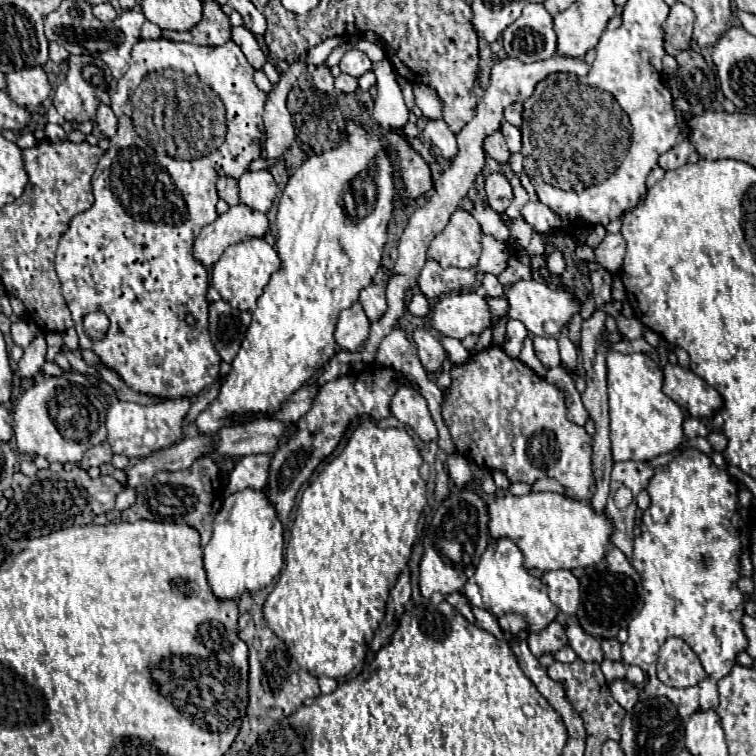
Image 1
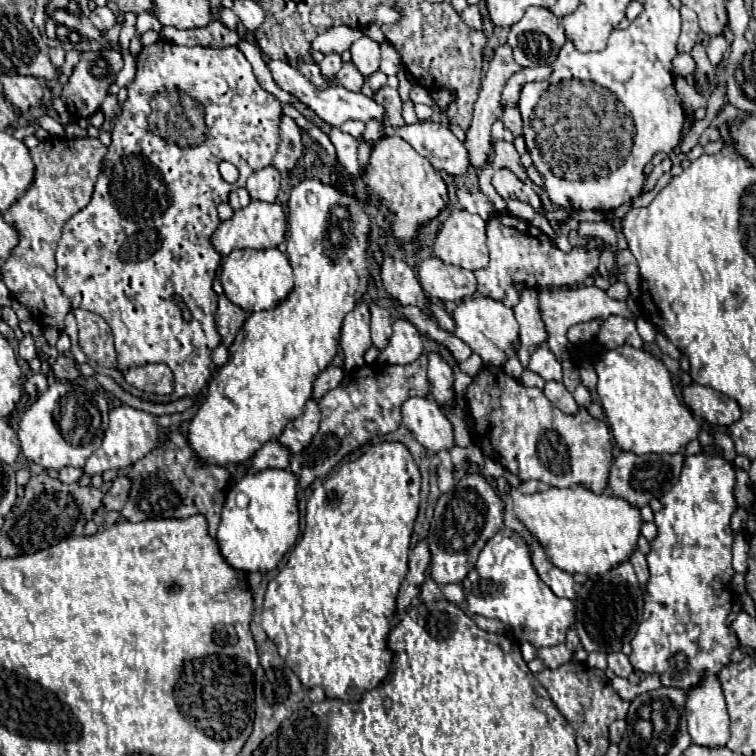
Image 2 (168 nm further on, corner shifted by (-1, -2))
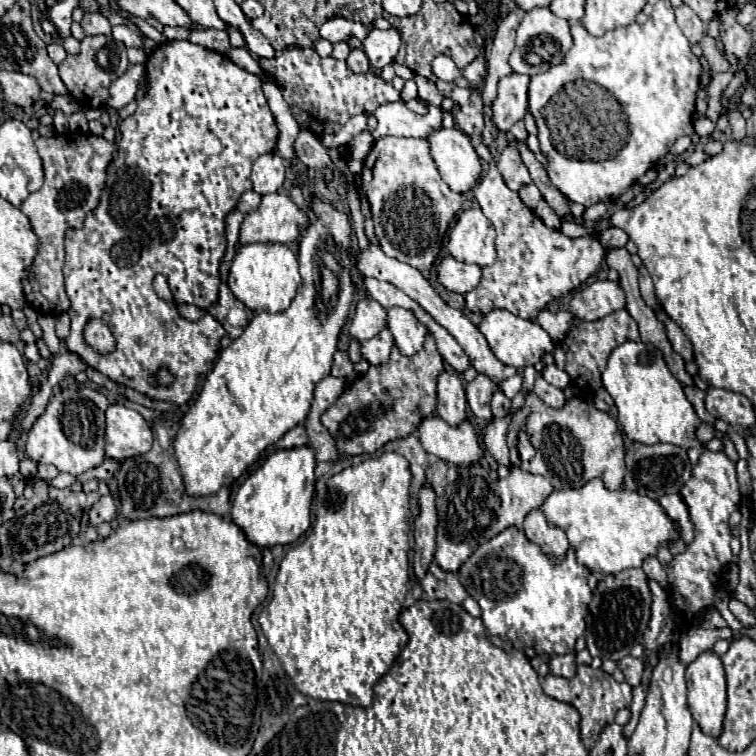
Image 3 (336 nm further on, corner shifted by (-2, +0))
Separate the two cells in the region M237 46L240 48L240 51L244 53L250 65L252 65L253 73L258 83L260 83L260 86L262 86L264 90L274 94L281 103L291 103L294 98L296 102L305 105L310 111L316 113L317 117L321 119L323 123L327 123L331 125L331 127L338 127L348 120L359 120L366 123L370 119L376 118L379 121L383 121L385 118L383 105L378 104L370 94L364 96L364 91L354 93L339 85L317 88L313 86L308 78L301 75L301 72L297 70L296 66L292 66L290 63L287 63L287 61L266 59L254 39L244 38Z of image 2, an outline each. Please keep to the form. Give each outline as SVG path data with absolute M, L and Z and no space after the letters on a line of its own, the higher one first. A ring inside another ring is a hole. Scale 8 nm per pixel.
M242 39L237 45L240 51L244 53L250 65L252 65L253 73L260 86L268 92L274 94L281 103L291 103L293 98L285 90L282 90L276 82L274 82L272 72L268 69L268 63L265 55L261 52L260 47L256 45L254 39Z
M267 59L268 69L272 72L274 82L285 90L286 93L296 100L296 102L302 103L310 111L317 114L317 117L331 125L331 127L338 127L340 124L347 122L348 120L359 120L366 123L370 119L378 119L383 121L385 118L385 109L383 105L378 104L372 95L364 96L365 92L354 93L346 88L336 85L326 88L317 88L313 86L312 82L305 76L301 75L301 72L297 70L296 66L292 66L287 61L269 60Z

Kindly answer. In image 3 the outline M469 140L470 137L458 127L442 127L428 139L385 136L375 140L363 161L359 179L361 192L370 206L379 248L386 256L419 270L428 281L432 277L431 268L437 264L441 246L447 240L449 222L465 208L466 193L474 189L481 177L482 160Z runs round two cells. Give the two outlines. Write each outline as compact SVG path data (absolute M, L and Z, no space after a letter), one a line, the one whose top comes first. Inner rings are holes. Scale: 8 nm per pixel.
M442 127L428 136L430 152L441 179L453 190L466 195L481 177L482 160L470 137L458 127Z
M395 136L378 138L364 158L363 164L363 172L359 179L361 192L364 193L370 206L370 217L374 223L379 248L386 256L413 266L429 281L432 277L431 268L437 264L441 246L447 240L449 222L466 206L465 196L453 192L441 179L439 169L431 156L428 139Z

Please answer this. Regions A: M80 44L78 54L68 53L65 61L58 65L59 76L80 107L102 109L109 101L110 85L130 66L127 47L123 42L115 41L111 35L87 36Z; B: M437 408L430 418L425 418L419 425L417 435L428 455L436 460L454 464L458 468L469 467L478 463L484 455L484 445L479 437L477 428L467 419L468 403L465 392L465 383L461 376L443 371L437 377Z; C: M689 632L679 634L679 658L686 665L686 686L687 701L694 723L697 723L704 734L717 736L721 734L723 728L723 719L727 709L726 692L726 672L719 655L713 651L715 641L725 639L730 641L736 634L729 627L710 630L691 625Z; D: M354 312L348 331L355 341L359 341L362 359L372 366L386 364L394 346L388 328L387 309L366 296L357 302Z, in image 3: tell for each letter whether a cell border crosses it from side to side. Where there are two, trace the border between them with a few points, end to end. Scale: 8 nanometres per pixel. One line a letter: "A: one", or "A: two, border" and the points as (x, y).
A: one
B: two, border (434, 414), (453, 426), (466, 419)
C: two, border (712, 649), (705, 649), (686, 665)
D: two, border (387, 327), (381, 329), (369, 339), (359, 341)

